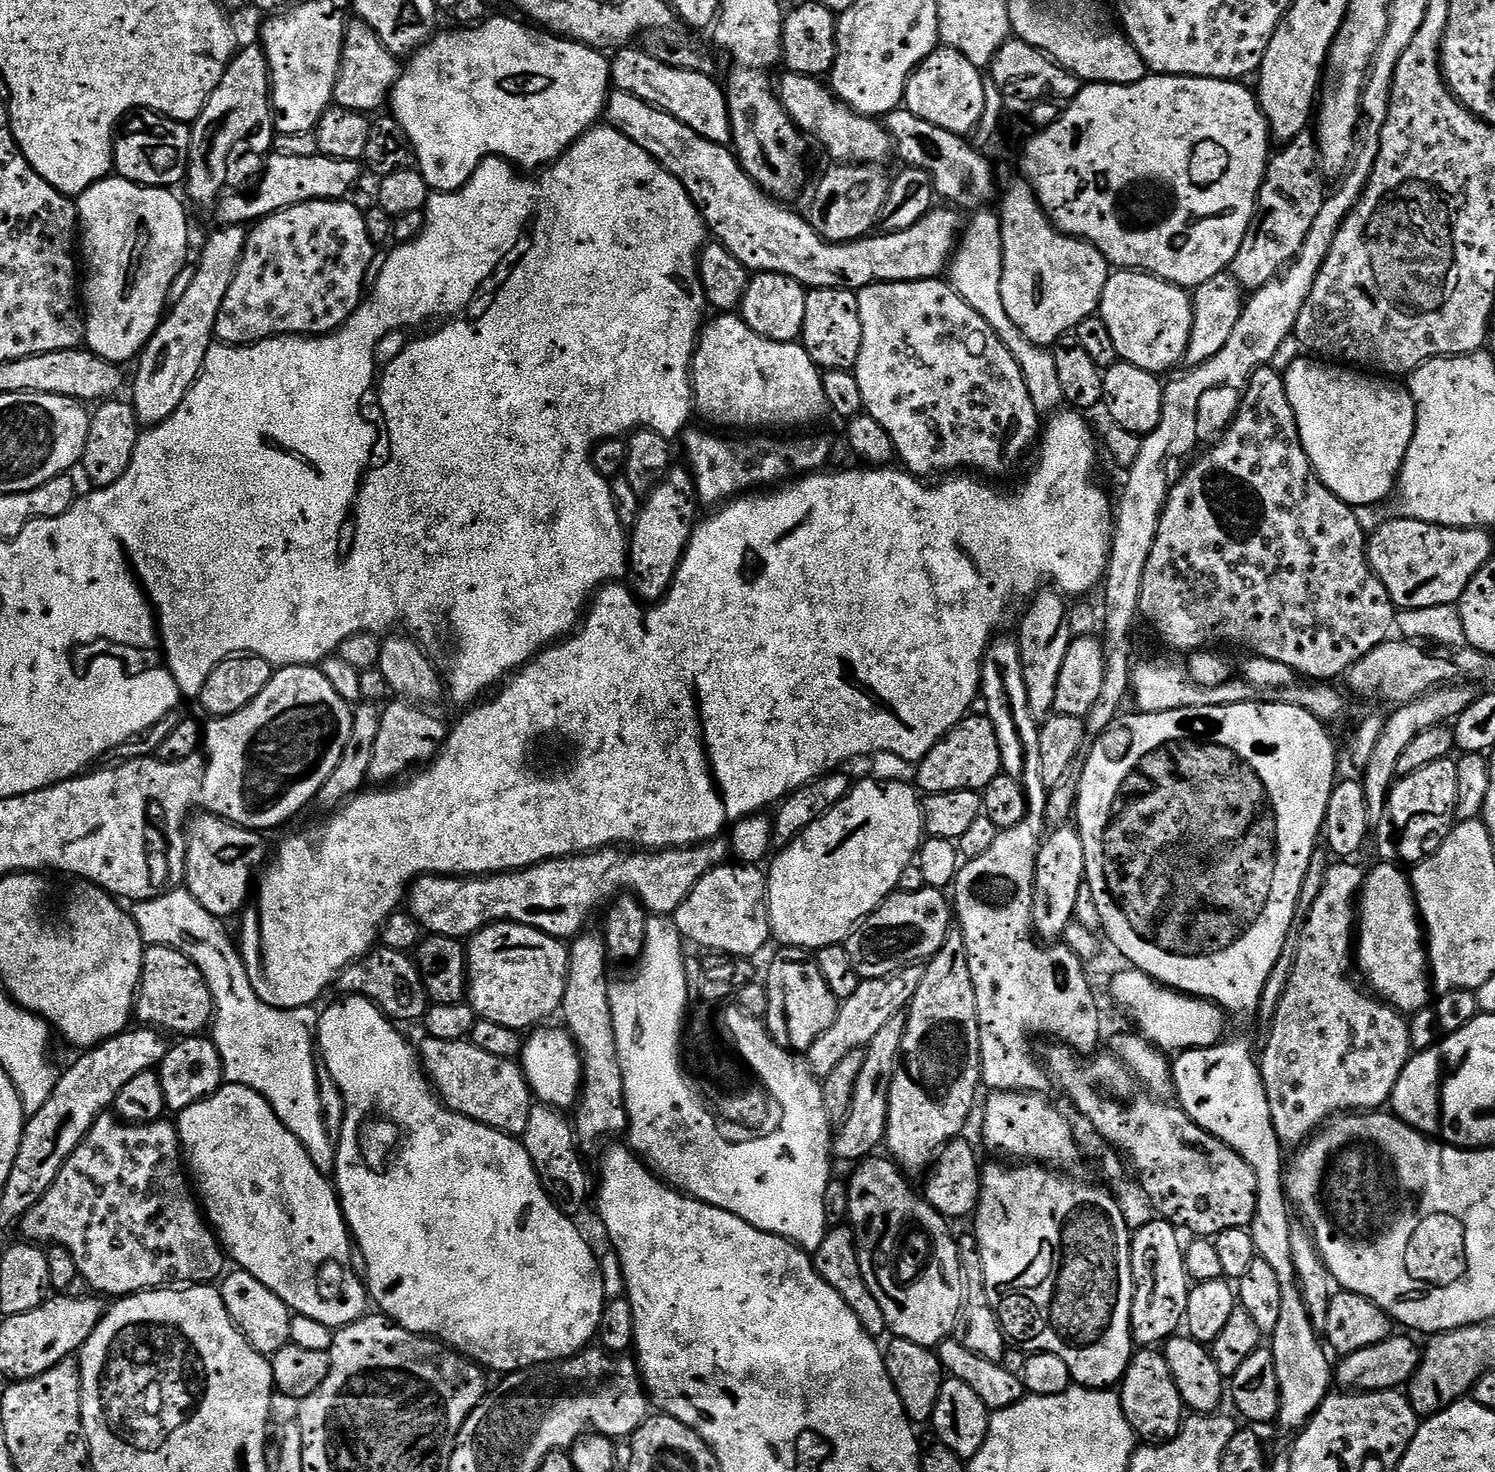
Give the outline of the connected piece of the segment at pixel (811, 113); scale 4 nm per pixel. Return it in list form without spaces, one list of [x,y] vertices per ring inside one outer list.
[[[785,71],[784,77],[778,80],[778,95],[786,114],[791,118],[792,123],[800,129],[801,133],[813,136],[830,155],[836,164],[875,164],[883,165],[884,159],[894,152],[892,135],[888,133],[887,127],[879,119],[871,116],[864,116],[855,112],[848,104],[844,104],[837,98],[836,93],[823,79],[814,76],[803,76],[797,72]]]

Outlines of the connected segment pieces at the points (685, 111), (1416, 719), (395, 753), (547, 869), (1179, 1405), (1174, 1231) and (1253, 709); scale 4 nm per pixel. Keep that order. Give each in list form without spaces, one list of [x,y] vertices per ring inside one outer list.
[[[624,46],[619,49],[620,52],[610,60],[610,80],[613,85],[621,92],[629,92],[638,98],[642,98],[642,102],[651,104],[654,108],[660,108],[666,114],[670,114],[674,118],[678,118],[678,122],[682,122],[686,126],[690,126],[690,130],[694,130],[698,134],[702,134],[702,138],[706,138],[715,144],[725,146],[731,145],[732,142],[732,119],[728,113],[728,98],[723,87],[720,88],[711,79],[713,78],[707,72],[695,72],[689,68],[675,68],[674,66],[666,66],[666,62],[658,62],[658,58],[654,58],[643,47],[632,48],[636,46]]]
[[[1451,684],[1434,688],[1425,696],[1411,700],[1409,704],[1399,705],[1393,711],[1396,713],[1384,720],[1378,746],[1374,746],[1374,754],[1370,754],[1370,762],[1362,770],[1362,783],[1366,790],[1366,810],[1372,826],[1375,826],[1382,818],[1388,801],[1388,792],[1398,776],[1398,758],[1402,758],[1406,746],[1410,746],[1410,742],[1414,742],[1414,738],[1422,730],[1430,730],[1434,726],[1453,721],[1460,716],[1475,700],[1476,692],[1470,688],[1473,687],[1466,684]]]
[[[396,698],[389,708],[383,709],[378,728],[378,742],[374,742],[374,762],[370,762],[369,781],[395,781],[400,778],[395,778],[395,776],[402,775],[407,768],[415,769],[417,766],[427,765],[439,756],[450,728],[447,723],[444,725],[438,717],[424,711],[428,710],[404,698]]]
[[[724,838],[709,840],[706,844],[694,844],[691,848],[666,848],[663,850],[621,850],[619,847],[609,846],[606,848],[598,848],[590,852],[581,852],[575,856],[562,856],[558,860],[544,860],[541,864],[535,864],[529,868],[520,868],[517,872],[498,872],[490,876],[419,876],[415,883],[410,886],[410,891],[406,897],[406,908],[407,911],[411,912],[412,917],[423,926],[425,933],[433,936],[445,936],[451,940],[464,942],[475,936],[476,933],[484,928],[490,927],[492,924],[507,922],[510,924],[530,926],[534,930],[545,932],[547,936],[555,936],[557,940],[568,942],[585,931],[585,928],[589,925],[587,924],[588,919],[591,918],[596,907],[599,906],[600,900],[605,900],[605,902],[611,901],[613,898],[626,891],[635,896],[653,917],[671,917],[682,906],[682,902],[686,902],[686,898],[692,893],[694,886],[698,886],[698,882],[702,877],[704,877],[711,868],[719,868],[720,865],[725,863],[728,859],[728,844],[724,841]]]
[[[1137,1351],[1124,1372],[1118,1395],[1126,1414],[1126,1422],[1130,1422],[1132,1431],[1141,1441],[1153,1445],[1166,1444],[1180,1433],[1180,1425],[1186,1419],[1186,1409],[1163,1351]]]
[[[1152,1218],[1149,1224],[1132,1232],[1132,1305],[1130,1306],[1130,1326],[1132,1342],[1136,1346],[1160,1346],[1181,1331],[1186,1314],[1186,1302],[1190,1291],[1190,1281],[1186,1262],[1185,1245],[1180,1244],[1181,1233],[1169,1220]]]
[[[1249,702],[1170,710],[1166,714],[1129,712],[1129,716],[1116,716],[1111,721],[1112,725],[1109,723],[1093,739],[1096,740],[1093,744],[1091,741],[1083,761],[1084,769],[1083,764],[1079,769],[1080,784],[1076,793],[1074,824],[1082,838],[1082,850],[1086,850],[1084,879],[1094,896],[1103,935],[1108,935],[1109,942],[1132,963],[1129,965],[1135,971],[1146,973],[1157,984],[1186,996],[1211,1000],[1229,1017],[1248,1020],[1252,1016],[1253,1019],[1260,1011],[1264,987],[1286,946],[1286,938],[1293,935],[1292,923],[1296,916],[1298,920],[1302,882],[1312,856],[1318,850],[1318,841],[1324,831],[1326,806],[1338,783],[1336,744],[1324,729],[1327,728],[1325,721],[1314,718],[1314,714],[1293,704]]]

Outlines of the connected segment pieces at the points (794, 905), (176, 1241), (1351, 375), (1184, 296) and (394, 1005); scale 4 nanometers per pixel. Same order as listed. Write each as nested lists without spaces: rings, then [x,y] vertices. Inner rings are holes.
[[[864,780],[861,784],[853,783],[846,795],[841,798],[830,811],[825,812],[819,820],[815,820],[810,826],[806,826],[787,844],[785,848],[779,849],[775,853],[776,861],[772,864],[772,869],[767,869],[766,879],[768,882],[768,922],[772,925],[772,936],[780,939],[781,945],[790,948],[803,948],[805,950],[815,950],[825,948],[831,944],[844,944],[848,936],[861,920],[865,920],[877,906],[892,895],[898,889],[898,878],[902,878],[902,870],[910,866],[917,859],[920,845],[925,839],[924,830],[924,806],[922,796],[911,783],[903,784],[900,780]]]
[[[115,1114],[100,1115],[86,1134],[86,1138],[74,1150],[74,1154],[70,1154],[70,1158],[62,1166],[58,1178],[54,1178],[54,1186],[50,1186],[50,1190],[46,1190],[42,1202],[38,1202],[38,1206],[34,1206],[34,1210],[30,1210],[20,1219],[18,1231],[24,1235],[21,1237],[25,1241],[35,1242],[41,1246],[66,1249],[74,1258],[80,1276],[90,1282],[93,1293],[105,1292],[106,1295],[112,1296],[111,1298],[123,1298],[138,1292],[163,1288],[173,1282],[180,1286],[211,1285],[213,1282],[219,1281],[226,1272],[226,1267],[224,1268],[226,1253],[215,1231],[206,1223],[205,1213],[198,1203],[197,1193],[194,1191],[189,1173],[186,1171],[186,1161],[180,1146],[180,1133],[176,1131],[175,1123],[171,1119],[168,1121],[168,1118],[161,1118],[149,1124],[130,1124]]]
[[[1305,358],[1297,359],[1289,366],[1288,370],[1283,373],[1283,377],[1286,394],[1290,398],[1290,406],[1294,410],[1296,421],[1298,422],[1300,441],[1306,450],[1306,454],[1310,458],[1316,476],[1339,500],[1345,500],[1347,504],[1353,505],[1357,509],[1364,508],[1367,504],[1382,503],[1391,492],[1393,495],[1393,493],[1397,491],[1400,470],[1404,466],[1404,459],[1408,453],[1408,447],[1414,438],[1414,430],[1416,429],[1416,403],[1414,402],[1411,391],[1409,391],[1405,385],[1404,388],[1400,385],[1403,383],[1397,382],[1392,378],[1385,378],[1380,374],[1369,374],[1367,371],[1357,370],[1352,366],[1337,366],[1335,363],[1321,362],[1316,358],[1307,359],[1308,360],[1305,360]]]
[[[1116,270],[1109,275],[1098,315],[1110,329],[1120,360],[1157,374],[1183,361],[1196,317],[1193,297],[1185,289],[1139,270]]]
[[[383,946],[377,947],[362,959],[355,960],[340,976],[338,988],[341,988],[341,993],[361,996],[374,1002],[393,1022],[423,1021],[430,1007],[428,988],[424,984],[424,973],[419,964],[409,953]]]

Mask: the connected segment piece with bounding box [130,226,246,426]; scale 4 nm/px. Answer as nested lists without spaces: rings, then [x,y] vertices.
[[[220,226],[217,229],[205,242],[200,260],[195,261],[197,273],[182,302],[171,305],[170,311],[156,327],[156,332],[138,357],[130,402],[136,407],[136,416],[141,425],[155,426],[166,422],[166,418],[170,418],[174,410],[182,406],[182,398],[186,398],[200,377],[206,354],[214,343],[218,310],[222,310],[222,298],[226,298],[230,282],[234,282],[246,239],[243,227]]]

